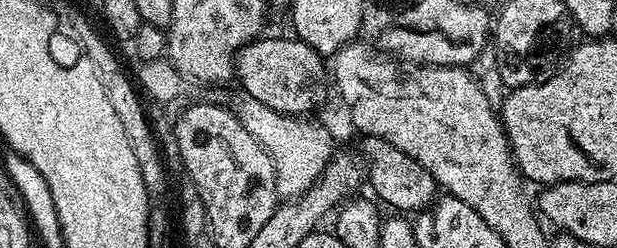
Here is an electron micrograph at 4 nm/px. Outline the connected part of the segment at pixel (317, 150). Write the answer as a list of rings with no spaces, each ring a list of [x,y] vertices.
[[[243,93],[237,95],[236,104],[231,104],[230,110],[242,123],[242,127],[250,133],[250,136],[256,138],[269,154],[277,177],[277,194],[280,197],[295,197],[302,194],[307,187],[311,187],[316,182],[316,178],[323,173],[324,166],[332,160],[334,148],[332,148],[331,133],[322,124],[315,123],[315,118],[283,115],[270,109],[270,105],[262,105],[262,101],[257,101],[254,97]]]

